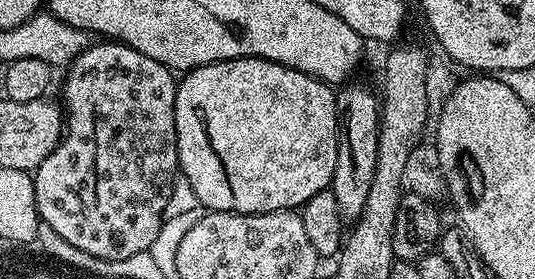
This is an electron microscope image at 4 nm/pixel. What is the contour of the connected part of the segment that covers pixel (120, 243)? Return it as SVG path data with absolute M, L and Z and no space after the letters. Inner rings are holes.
M100 40L97 44L89 44L82 53L71 59L72 67L64 78L64 102L66 111L66 129L62 134L62 141L56 145L54 152L42 160L42 164L34 171L32 183L34 184L34 200L36 212L40 221L50 224L62 240L74 244L74 248L82 248L82 252L90 252L90 256L98 256L107 262L126 262L135 259L137 254L148 251L150 244L154 244L154 236L158 236L158 228L164 223L166 211L169 209L168 201L172 198L172 185L178 182L178 144L176 143L176 88L177 79L173 71L167 66L158 64L158 60L150 60L150 56L142 56L134 48L125 46L123 42L115 40Z

